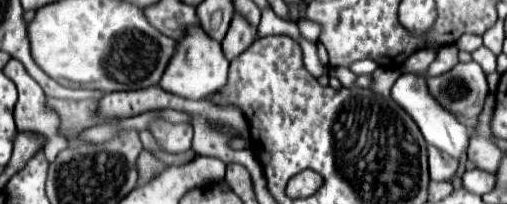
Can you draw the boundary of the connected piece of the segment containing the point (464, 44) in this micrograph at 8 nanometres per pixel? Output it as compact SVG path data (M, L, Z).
M463 35L455 45L457 45L457 49L459 49L459 51L473 53L475 49L479 49L479 47L481 47L481 37L479 37L479 35Z

